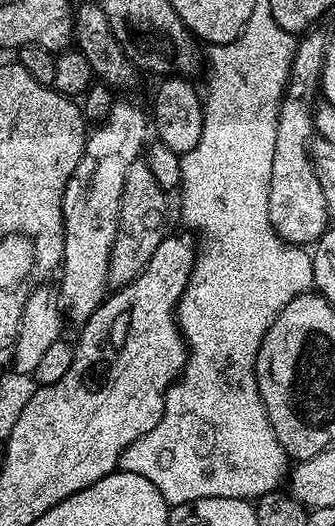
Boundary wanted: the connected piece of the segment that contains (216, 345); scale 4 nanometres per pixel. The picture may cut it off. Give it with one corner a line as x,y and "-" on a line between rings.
272,24
270,28
271,33
247,31
236,41
230,41
224,45
213,45
206,50
208,53
207,57
205,53
205,61
206,64
207,61
211,64
211,78
207,81
207,93
205,89
201,139
197,143
197,147
193,147
193,151
182,154
179,159
179,166
181,167
181,179
177,193
179,196
179,213
183,216
184,223
188,225
184,226
199,236
195,251
195,266
191,268
187,286
177,306
179,331
182,333
184,341
187,342
187,361
183,364
182,373
167,389
167,395
163,398
163,414
157,427
153,427
153,431
149,431
136,439
123,452
118,464
118,468
124,473
145,475
145,479
149,479
149,483
153,483
153,487
157,487
157,491
161,491
161,495
171,507
187,504
190,506
194,502
210,497
258,499
266,493
276,492
282,486
279,485
282,481
284,484
289,473
287,452
281,447
281,443
267,418
267,412
261,403
261,395
255,379
255,356
261,347
263,336
266,335
267,329
271,325
271,320
283,310
285,303
289,303
297,295
308,292
315,284
315,276
313,275
311,253
304,246
291,245
279,238
269,219
269,179
273,171
273,146
277,144
279,105
284,99
287,83
291,76
291,60
297,44
296,38
292,34
286,33
279,25

